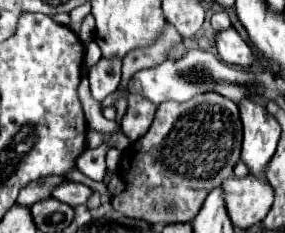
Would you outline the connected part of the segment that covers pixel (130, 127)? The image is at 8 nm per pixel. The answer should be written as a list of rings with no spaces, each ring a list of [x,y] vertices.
[[[128,95],[128,111],[122,119],[122,131],[136,141],[138,137],[142,137],[154,119],[156,113],[156,105],[152,101],[146,101],[146,97],[138,97],[138,95]]]

